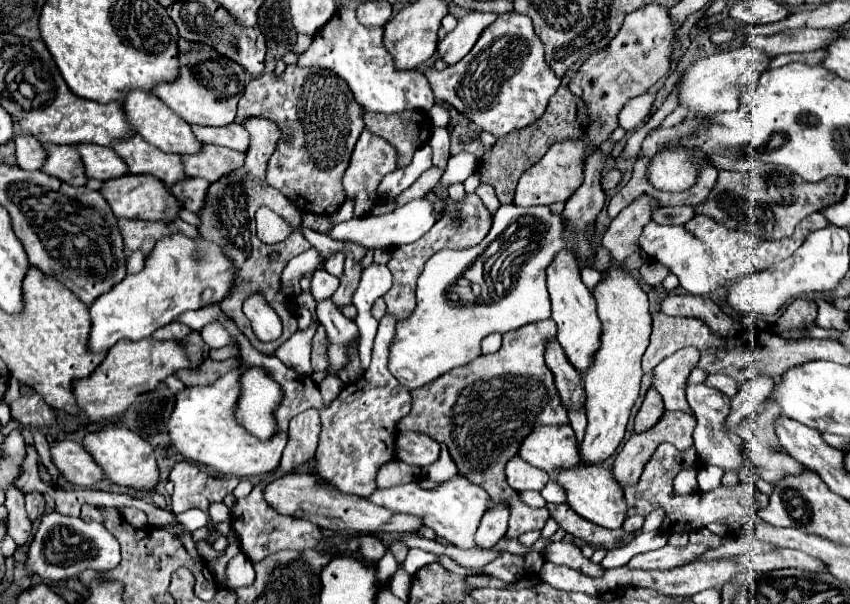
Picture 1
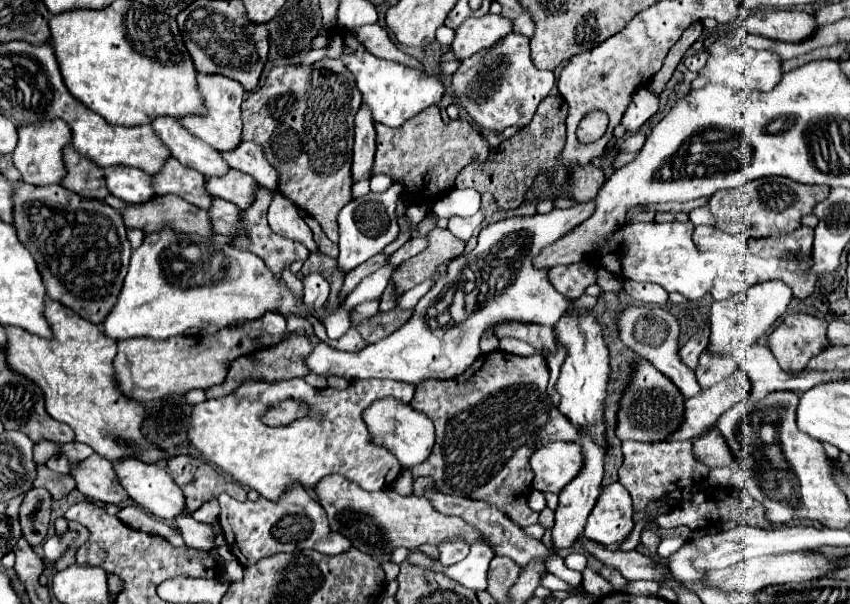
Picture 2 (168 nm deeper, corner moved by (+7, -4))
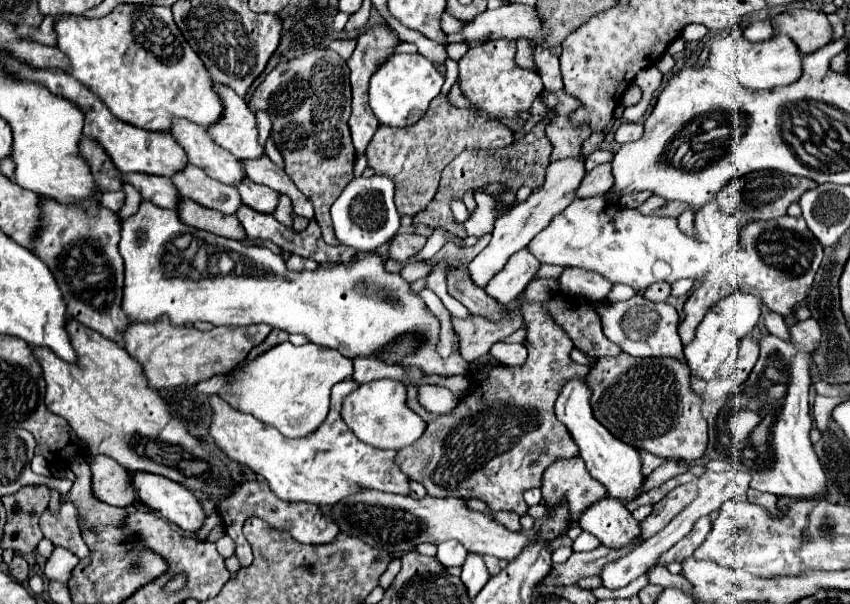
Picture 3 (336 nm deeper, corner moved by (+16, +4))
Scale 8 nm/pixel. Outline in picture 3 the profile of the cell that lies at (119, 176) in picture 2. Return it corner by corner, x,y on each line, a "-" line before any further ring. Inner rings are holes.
120,173
120,177
124,185
134,185
140,191
142,199
152,201
164,209
176,209
180,195
168,177
148,177
148,173

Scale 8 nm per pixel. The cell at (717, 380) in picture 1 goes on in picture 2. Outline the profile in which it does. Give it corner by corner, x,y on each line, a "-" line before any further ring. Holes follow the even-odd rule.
737,367
727,379
719,381
709,389
703,389
701,393
697,393
697,397
687,399
685,423
677,433
669,437
669,441
695,439
697,435
711,429
727,409
731,409
735,403
743,401
749,395
749,387
749,377
745,377
745,371

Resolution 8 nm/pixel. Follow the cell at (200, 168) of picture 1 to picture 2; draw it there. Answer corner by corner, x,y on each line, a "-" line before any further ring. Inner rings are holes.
231,169
223,177
209,177
207,189
211,195
231,201
241,209
247,209
247,205
253,203
253,193
257,193
259,183
253,181
253,177
249,177
237,169

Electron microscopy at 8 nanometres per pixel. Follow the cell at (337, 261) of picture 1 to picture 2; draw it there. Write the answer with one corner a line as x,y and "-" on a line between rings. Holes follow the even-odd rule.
391,185
383,193
373,193
369,191
363,197
351,199
337,215
339,221
339,269
349,271
355,269
357,265
365,263
369,257
379,255
389,243
393,243
399,237
399,225
397,225
397,215
395,207
401,197
401,185

